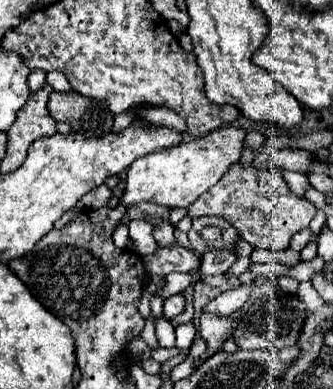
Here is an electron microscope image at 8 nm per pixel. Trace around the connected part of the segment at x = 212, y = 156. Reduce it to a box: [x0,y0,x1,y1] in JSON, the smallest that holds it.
[121,126,247,206]

